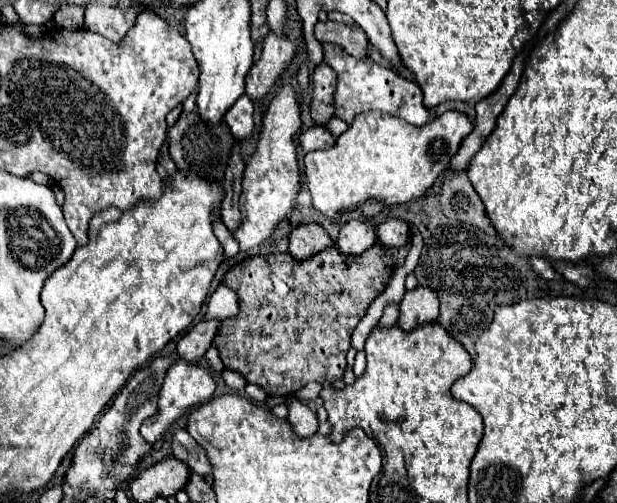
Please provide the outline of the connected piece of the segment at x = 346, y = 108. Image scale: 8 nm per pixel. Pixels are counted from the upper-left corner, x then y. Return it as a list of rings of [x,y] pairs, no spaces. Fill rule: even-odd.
[[[323,45],[323,49],[325,49],[325,61],[337,71],[339,83],[337,83],[337,91],[335,91],[335,105],[337,105],[335,115],[341,117],[343,121],[351,123],[355,119],[355,115],[367,113],[373,109],[401,117],[401,119],[409,121],[411,125],[425,125],[427,121],[431,121],[435,117],[435,113],[429,113],[429,109],[423,107],[421,89],[415,87],[413,81],[407,81],[393,69],[379,65],[375,61],[369,61],[369,59],[359,61],[359,59],[347,55],[341,47]]]

